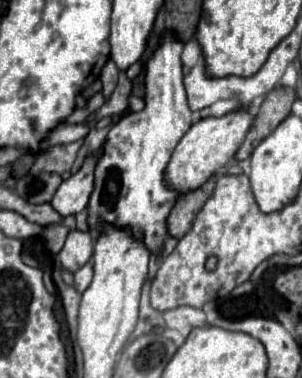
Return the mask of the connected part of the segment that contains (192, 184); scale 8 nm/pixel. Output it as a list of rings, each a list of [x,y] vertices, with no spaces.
[[[231,112],[221,118],[205,118],[189,128],[189,132],[177,144],[167,170],[165,170],[165,186],[175,190],[177,194],[193,192],[201,188],[213,174],[217,174],[239,150],[247,130],[253,124],[253,116],[249,112]]]

